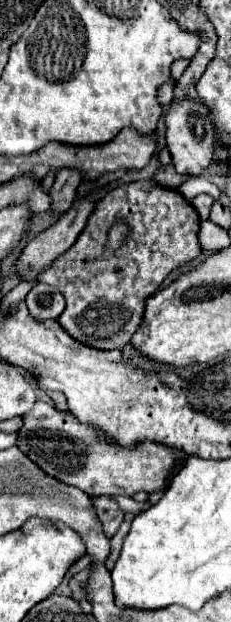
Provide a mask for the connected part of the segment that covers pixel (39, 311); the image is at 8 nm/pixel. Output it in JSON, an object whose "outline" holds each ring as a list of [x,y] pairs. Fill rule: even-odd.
{"outline":[[[34,284],[34,288],[26,296],[26,304],[30,316],[36,320],[50,320],[50,318],[56,320],[66,306],[60,290],[48,284]]]}

